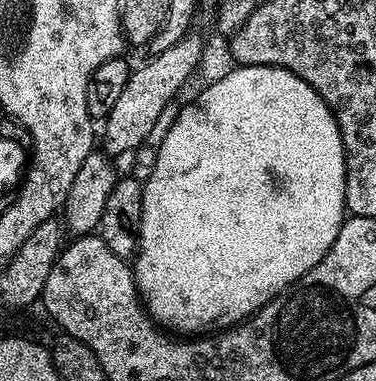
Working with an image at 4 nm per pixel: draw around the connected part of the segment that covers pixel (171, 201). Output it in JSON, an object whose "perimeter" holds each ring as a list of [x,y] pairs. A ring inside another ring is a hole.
{"perimeter":[[[243,65],[233,67],[230,73],[213,81],[173,121],[173,126],[165,133],[161,145],[156,146],[157,158],[151,179],[143,182],[143,215],[141,216],[141,238],[131,261],[133,282],[137,285],[142,302],[149,310],[150,317],[162,327],[168,327],[177,335],[201,335],[214,327],[224,324],[232,327],[252,317],[257,310],[282,289],[294,285],[315,263],[327,255],[331,243],[341,230],[341,222],[346,220],[345,207],[345,146],[341,143],[341,133],[333,112],[325,105],[324,99],[316,93],[302,77],[288,73],[286,69],[276,69],[274,65]]]}

